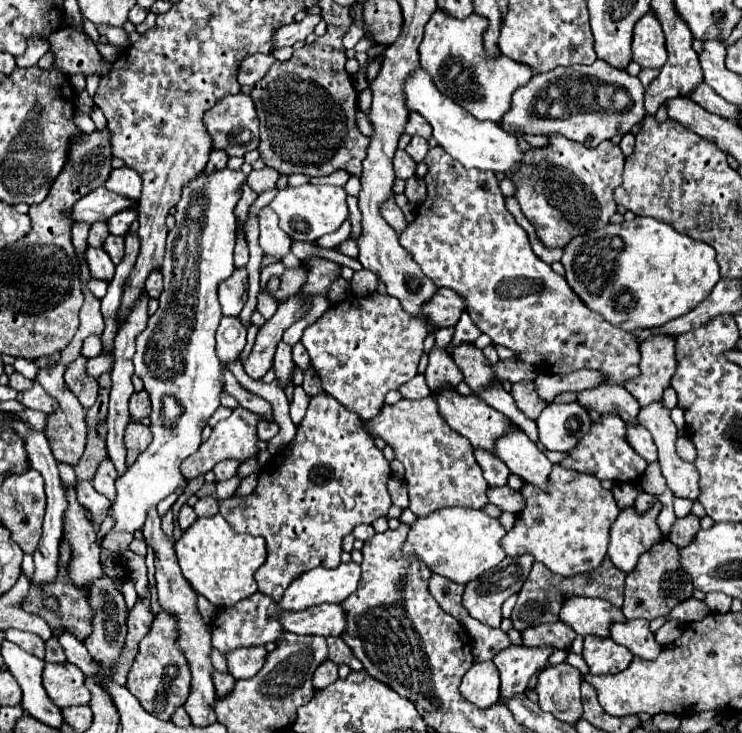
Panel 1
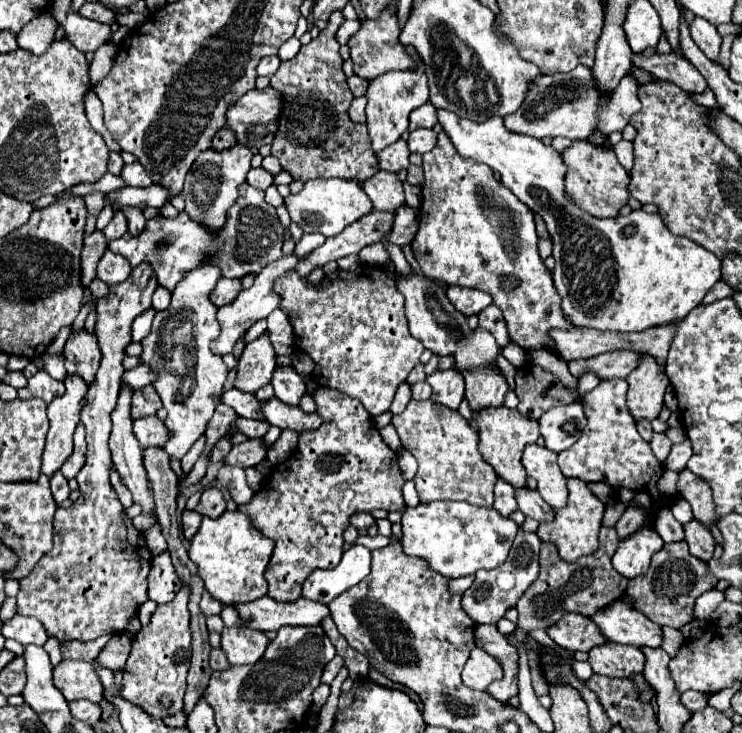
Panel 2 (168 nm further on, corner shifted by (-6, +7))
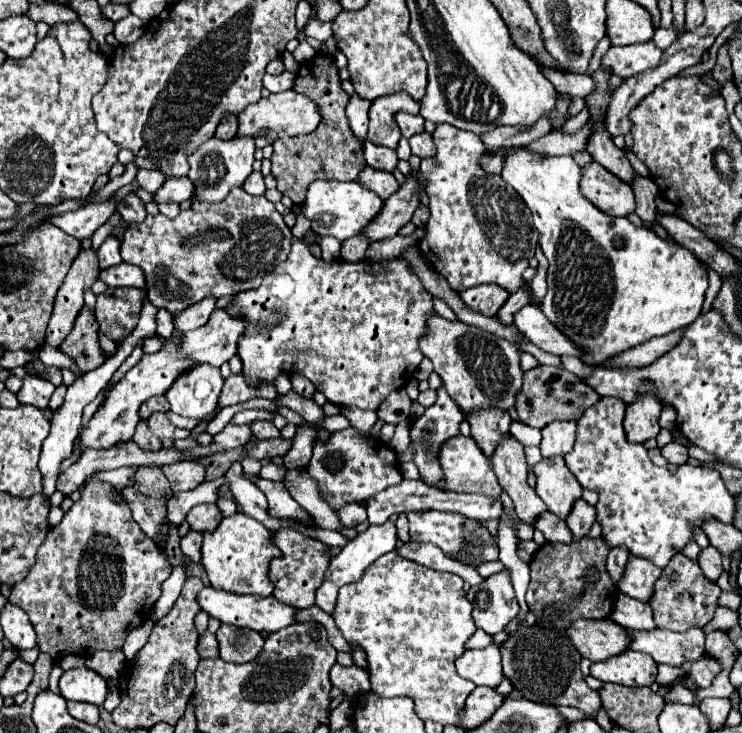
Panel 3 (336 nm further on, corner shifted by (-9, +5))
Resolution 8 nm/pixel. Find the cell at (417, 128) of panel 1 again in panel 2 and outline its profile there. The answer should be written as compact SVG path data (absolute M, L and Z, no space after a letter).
M422 105L418 109L414 109L410 113L410 131L418 129L418 127L426 127L426 129L432 129L434 125L438 123L438 117L436 117L436 109L432 109L432 105Z

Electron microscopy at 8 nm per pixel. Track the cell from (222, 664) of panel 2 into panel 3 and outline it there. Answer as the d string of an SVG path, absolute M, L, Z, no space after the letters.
M205 633L199 637L199 645L197 645L197 651L203 659L215 659L219 657L219 645L217 645L217 639L213 633Z

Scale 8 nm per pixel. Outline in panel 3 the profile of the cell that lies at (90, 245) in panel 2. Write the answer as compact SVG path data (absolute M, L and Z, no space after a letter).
M73 263L63 287L55 297L55 309L47 327L47 345L59 347L69 335L75 317L83 309L83 295L99 279L99 271L99 263Z

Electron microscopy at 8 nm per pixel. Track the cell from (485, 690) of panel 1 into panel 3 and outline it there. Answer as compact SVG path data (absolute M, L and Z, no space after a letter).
M497 645L485 649L469 649L455 661L457 673L475 685L497 687L503 681L501 653Z

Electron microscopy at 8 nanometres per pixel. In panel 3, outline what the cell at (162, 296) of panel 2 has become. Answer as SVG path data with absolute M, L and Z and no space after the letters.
M159 309L157 311L157 333L167 337L173 333L173 315L167 309Z

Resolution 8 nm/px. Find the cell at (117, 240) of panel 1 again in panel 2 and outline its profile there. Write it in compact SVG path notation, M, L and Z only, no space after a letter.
M250 185L238 187L238 201L228 209L224 229L210 231L204 223L192 221L186 211L180 211L178 217L150 219L140 235L126 233L124 237L112 241L108 249L130 261L132 267L138 267L140 261L146 261L156 271L156 279L168 291L174 291L176 283L186 271L192 271L204 263L218 265L224 259L222 277L240 279L244 275L254 275L264 269L264 265L282 257L282 243L286 231L278 221L276 209L264 201L264 191Z

